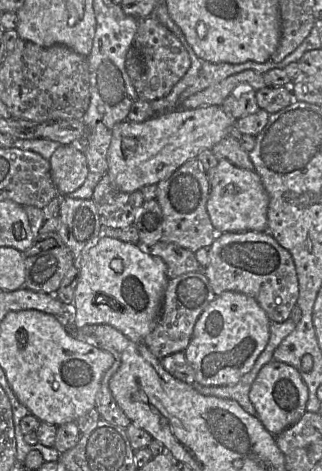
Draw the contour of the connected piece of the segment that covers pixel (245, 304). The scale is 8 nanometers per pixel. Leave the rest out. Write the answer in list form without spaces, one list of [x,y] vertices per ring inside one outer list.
[[[233,291],[216,296],[204,309],[184,353],[195,371],[195,381],[204,386],[229,386],[250,372],[269,340],[270,320],[252,297]]]

